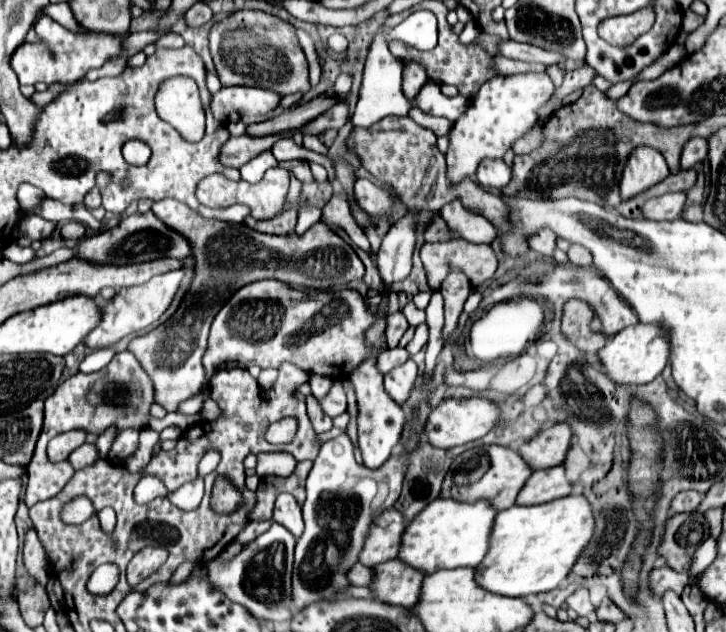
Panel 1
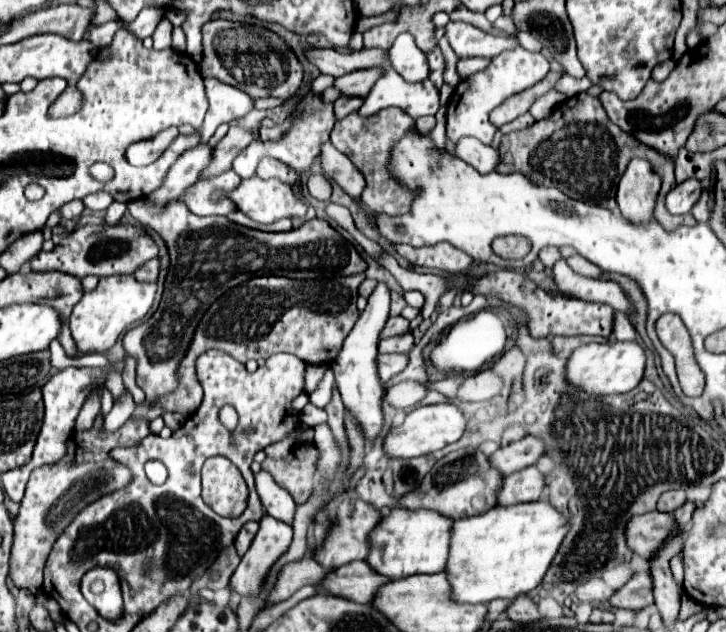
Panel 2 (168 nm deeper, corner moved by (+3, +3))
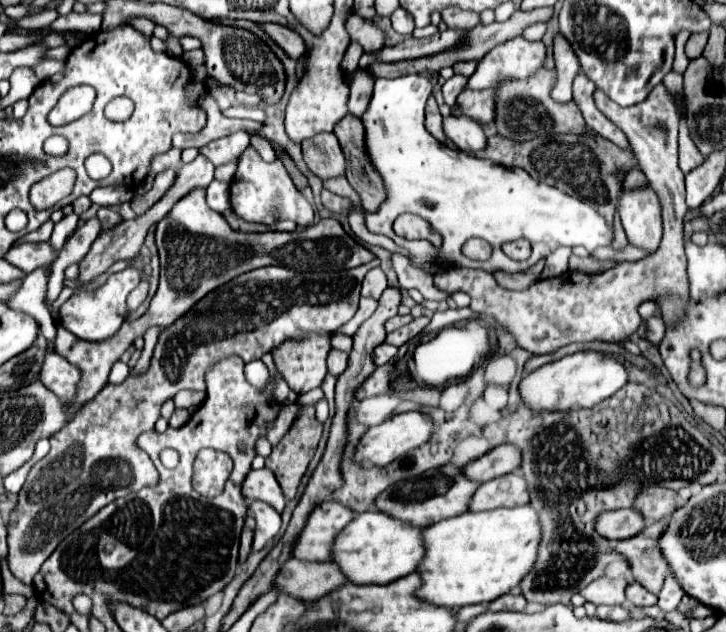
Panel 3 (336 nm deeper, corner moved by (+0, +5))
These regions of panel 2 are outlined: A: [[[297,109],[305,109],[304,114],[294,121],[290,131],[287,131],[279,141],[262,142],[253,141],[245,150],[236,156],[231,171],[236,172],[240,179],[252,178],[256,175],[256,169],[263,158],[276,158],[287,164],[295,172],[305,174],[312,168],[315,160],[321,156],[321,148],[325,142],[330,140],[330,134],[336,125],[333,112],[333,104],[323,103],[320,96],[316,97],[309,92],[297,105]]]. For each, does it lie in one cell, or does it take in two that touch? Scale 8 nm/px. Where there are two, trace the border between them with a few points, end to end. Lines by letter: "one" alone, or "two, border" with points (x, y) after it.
A: one

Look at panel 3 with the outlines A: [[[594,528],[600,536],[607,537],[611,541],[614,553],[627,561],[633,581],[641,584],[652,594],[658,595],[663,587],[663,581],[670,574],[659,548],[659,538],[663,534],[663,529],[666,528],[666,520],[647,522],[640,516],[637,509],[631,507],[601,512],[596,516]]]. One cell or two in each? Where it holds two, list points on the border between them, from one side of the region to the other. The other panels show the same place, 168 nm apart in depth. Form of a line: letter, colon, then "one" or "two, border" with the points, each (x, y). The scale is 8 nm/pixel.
A: two, border (647, 522), (634, 535), (624, 539), (615, 539), (611, 542)

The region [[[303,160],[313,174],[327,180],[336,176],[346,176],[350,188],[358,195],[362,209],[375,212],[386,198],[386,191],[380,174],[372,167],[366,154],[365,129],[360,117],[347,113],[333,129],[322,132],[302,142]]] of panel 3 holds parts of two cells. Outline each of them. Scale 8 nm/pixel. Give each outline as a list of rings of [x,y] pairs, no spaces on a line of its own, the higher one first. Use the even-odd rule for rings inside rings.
[[[347,113],[333,129],[344,154],[350,188],[358,195],[362,209],[375,212],[386,198],[380,174],[372,167],[366,154],[365,129],[360,117]]]
[[[322,132],[303,140],[302,150],[309,170],[322,181],[345,174],[344,154],[333,132]]]

